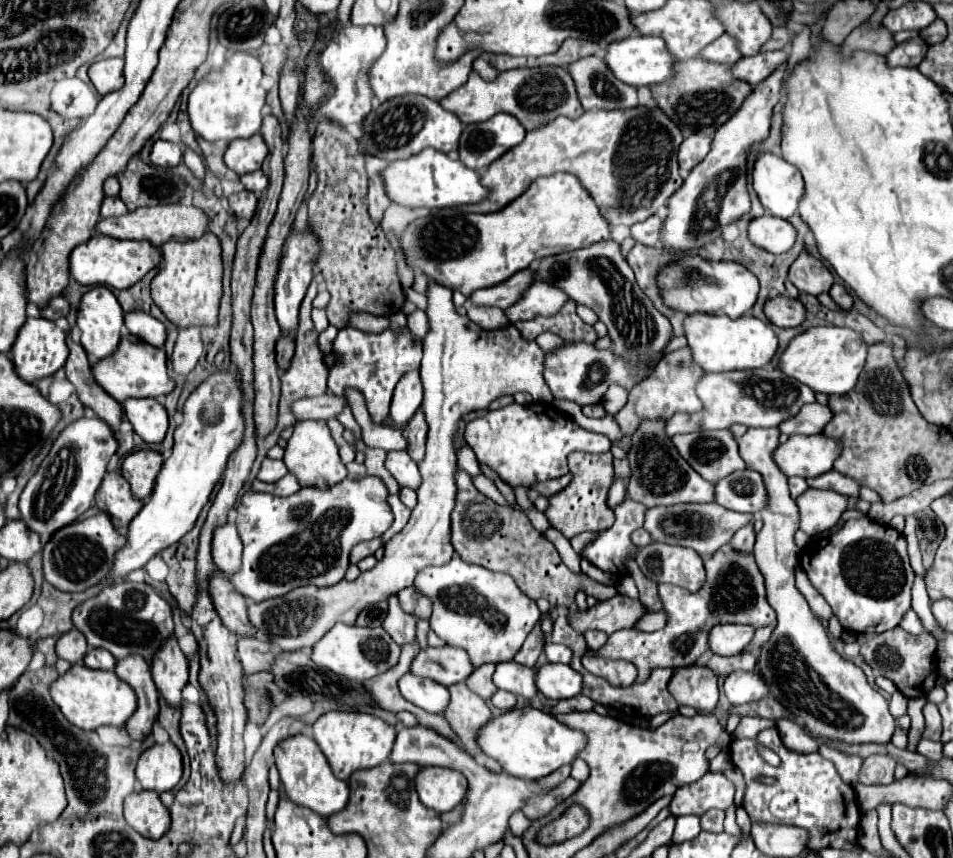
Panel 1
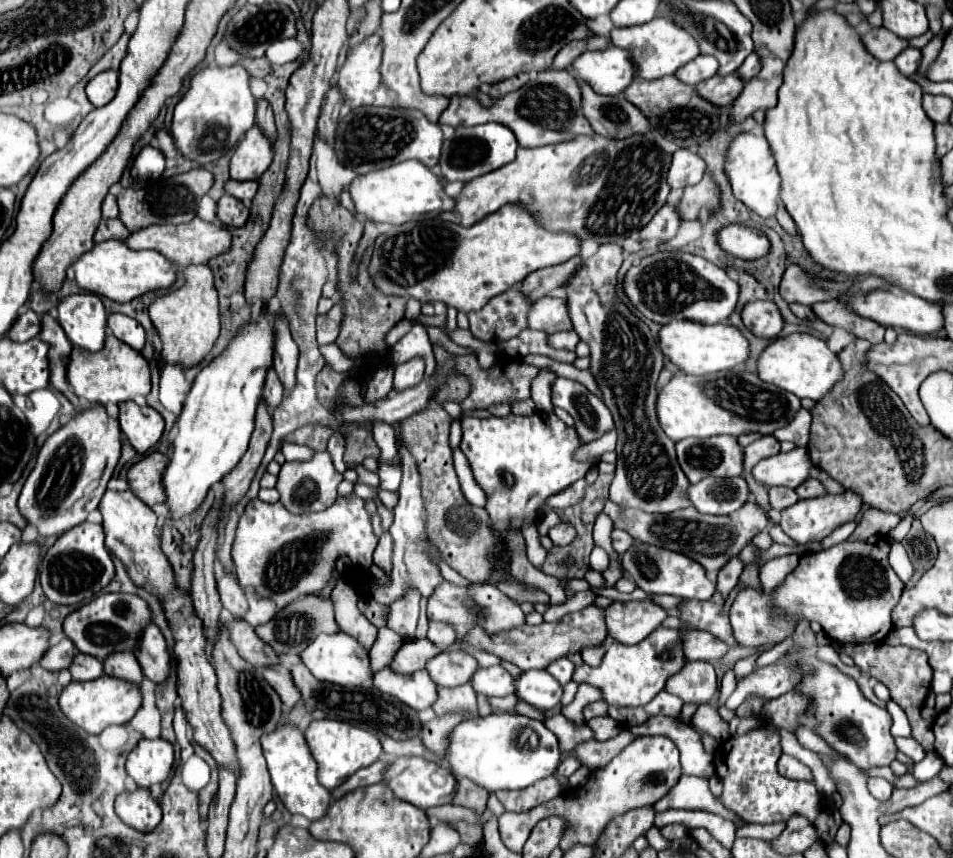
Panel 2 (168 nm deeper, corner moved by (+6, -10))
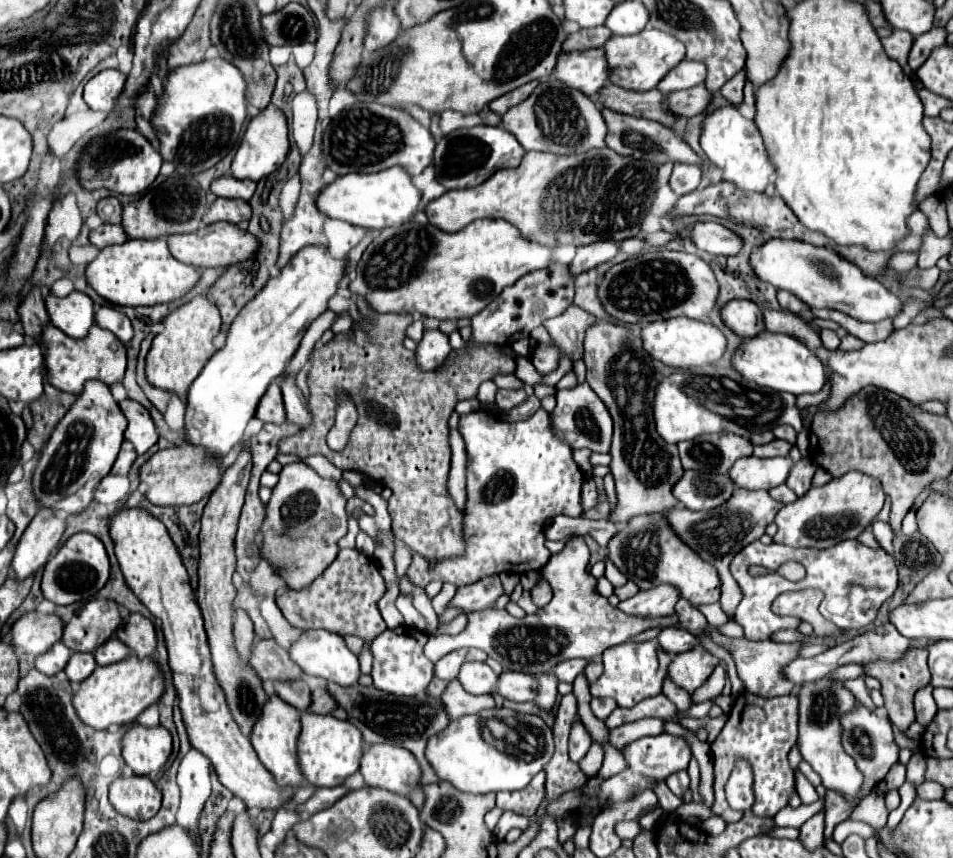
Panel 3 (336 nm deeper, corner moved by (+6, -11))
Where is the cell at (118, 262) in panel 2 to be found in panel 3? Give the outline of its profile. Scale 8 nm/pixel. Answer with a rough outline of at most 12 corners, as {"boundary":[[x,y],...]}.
{"boundary":[[165,238],[107,246],[87,280],[133,308],[179,300],[199,268]]}

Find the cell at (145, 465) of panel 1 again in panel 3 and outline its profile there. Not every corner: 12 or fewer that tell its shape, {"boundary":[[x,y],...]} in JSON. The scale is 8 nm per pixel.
{"boundary":[[197,446],[155,452],[141,468],[145,498],[185,506],[221,482]]}

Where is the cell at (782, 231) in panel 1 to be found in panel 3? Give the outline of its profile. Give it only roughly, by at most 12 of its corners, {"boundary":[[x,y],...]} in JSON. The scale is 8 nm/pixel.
{"boundary":[[695,222],[693,244],[715,256],[735,256],[741,238],[717,222]]}

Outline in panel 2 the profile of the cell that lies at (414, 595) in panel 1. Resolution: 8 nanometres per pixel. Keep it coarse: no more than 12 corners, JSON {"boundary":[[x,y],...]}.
{"boundary":[[399,449],[403,481],[393,535],[391,605],[407,587],[429,597],[441,583],[423,543],[425,509],[417,463]]}

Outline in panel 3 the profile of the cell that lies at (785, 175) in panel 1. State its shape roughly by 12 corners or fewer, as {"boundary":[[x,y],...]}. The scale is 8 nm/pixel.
{"boundary":[[705,116],[701,148],[723,180],[763,192],[775,176],[755,122]]}

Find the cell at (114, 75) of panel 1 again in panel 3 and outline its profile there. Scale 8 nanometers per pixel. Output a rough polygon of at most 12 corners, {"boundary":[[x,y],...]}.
{"boundary":[[101,70],[85,84],[91,110],[111,114],[125,86],[119,70]]}

